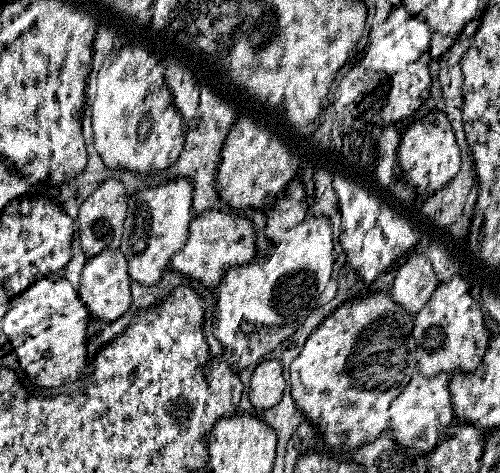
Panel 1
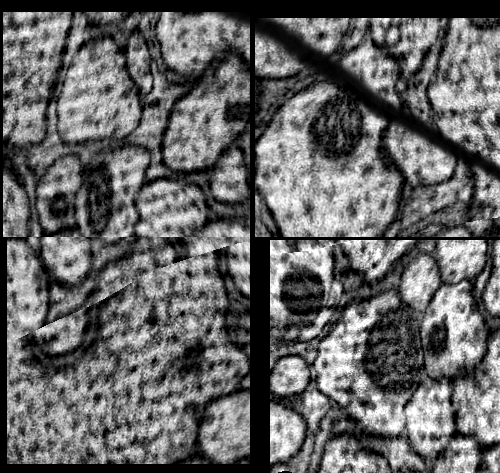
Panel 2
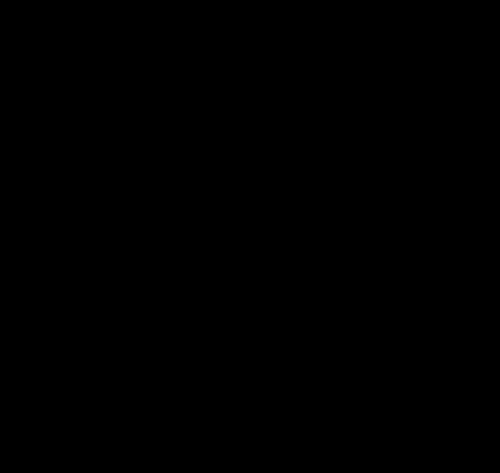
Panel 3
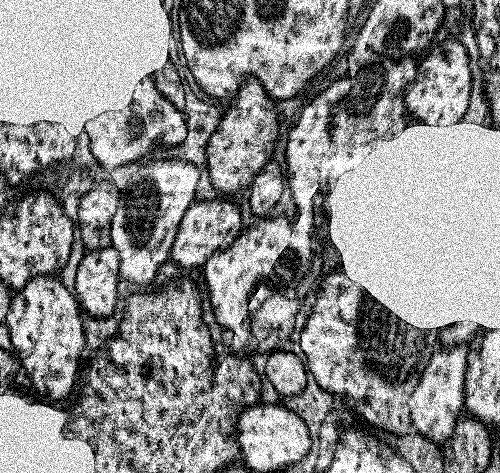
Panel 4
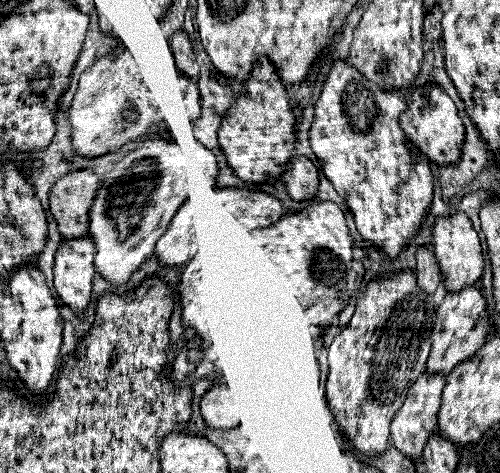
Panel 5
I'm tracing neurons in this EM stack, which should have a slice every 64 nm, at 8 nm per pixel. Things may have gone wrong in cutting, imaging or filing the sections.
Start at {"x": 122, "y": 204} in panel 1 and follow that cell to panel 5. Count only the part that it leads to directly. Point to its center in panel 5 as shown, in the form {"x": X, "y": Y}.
{"x": 72, "y": 193}

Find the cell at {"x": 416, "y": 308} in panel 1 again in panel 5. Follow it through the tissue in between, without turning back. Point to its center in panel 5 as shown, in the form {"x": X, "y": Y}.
{"x": 428, "y": 272}

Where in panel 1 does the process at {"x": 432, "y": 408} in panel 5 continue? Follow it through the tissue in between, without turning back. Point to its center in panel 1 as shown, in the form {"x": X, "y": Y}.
{"x": 424, "y": 413}

